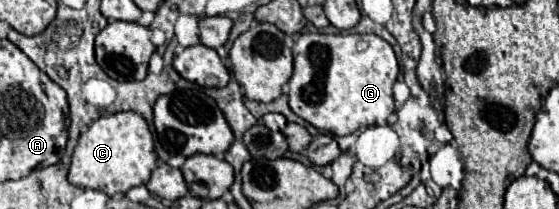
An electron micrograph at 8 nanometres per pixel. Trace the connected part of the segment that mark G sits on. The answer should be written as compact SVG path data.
M301 34L293 46L293 60L295 60L295 68L293 68L293 76L289 80L289 106L291 110L303 118L305 122L309 122L311 126L323 130L323 132L329 132L331 136L347 136L347 134L353 134L357 128L365 128L365 126L381 126L381 124L387 124L387 118L395 112L395 102L393 102L393 82L397 80L397 74L399 74L399 64L397 64L397 58L395 58L395 52L391 48L389 42L385 42L383 38L375 36L375 34Z

